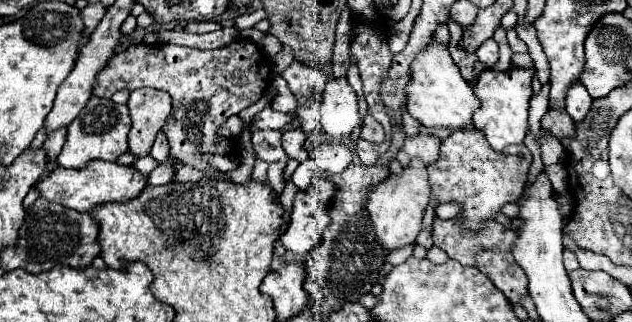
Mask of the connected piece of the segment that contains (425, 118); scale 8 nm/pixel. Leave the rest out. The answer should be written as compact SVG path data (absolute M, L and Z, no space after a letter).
M432 37L428 47L414 57L410 71L410 81L406 85L406 107L414 119L418 119L424 127L452 127L454 131L470 127L472 113L478 109L478 97L462 79L446 45L438 43Z

